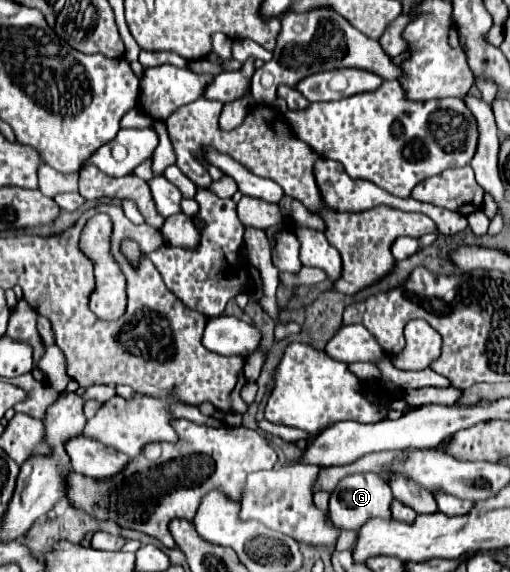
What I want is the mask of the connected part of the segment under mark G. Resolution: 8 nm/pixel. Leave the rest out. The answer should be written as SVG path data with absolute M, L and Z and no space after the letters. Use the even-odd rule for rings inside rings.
M367 472L367 474L353 474L343 478L337 488L331 492L331 500L329 500L329 514L331 520L337 528L341 530L359 530L369 518L391 518L389 512L389 504L391 504L393 496L391 496L391 488L389 484L385 484L385 480L379 474Z

